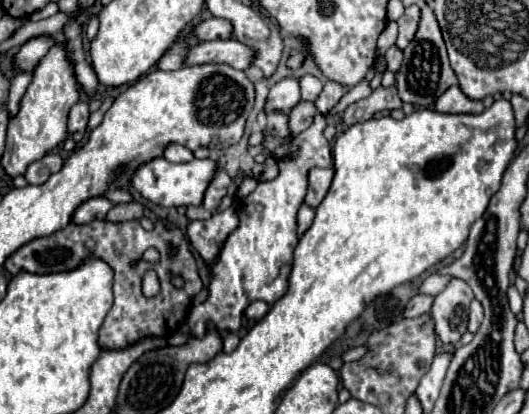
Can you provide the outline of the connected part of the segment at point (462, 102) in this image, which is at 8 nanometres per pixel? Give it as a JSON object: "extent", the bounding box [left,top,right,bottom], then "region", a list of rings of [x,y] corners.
{"extent":[435,86,483,114],"region":[[[451,86],[443,96],[439,96],[439,100],[435,102],[435,110],[443,114],[461,114],[461,112],[479,114],[483,112],[483,102],[471,100],[461,92],[459,86]]]}

